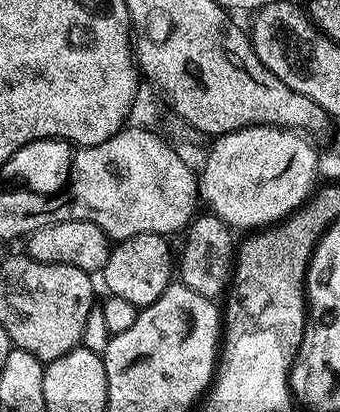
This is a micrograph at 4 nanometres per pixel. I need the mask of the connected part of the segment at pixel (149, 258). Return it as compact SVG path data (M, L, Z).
M139 234L129 238L121 238L108 251L108 259L102 271L105 291L114 296L122 296L122 300L130 300L137 308L154 304L166 292L166 288L174 278L174 250L168 247L169 239L163 234Z

